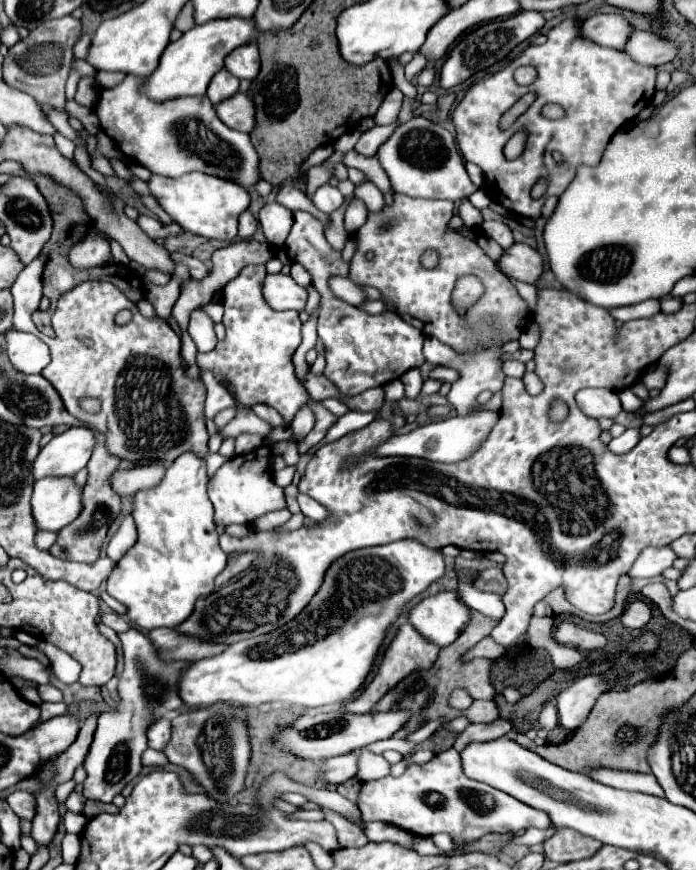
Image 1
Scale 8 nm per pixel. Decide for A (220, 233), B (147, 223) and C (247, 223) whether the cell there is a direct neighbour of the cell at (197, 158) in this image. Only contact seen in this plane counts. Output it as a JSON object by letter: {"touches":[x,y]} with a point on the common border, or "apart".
{"A":{"touches":[207,174]},"B":"apart","C":"apart"}

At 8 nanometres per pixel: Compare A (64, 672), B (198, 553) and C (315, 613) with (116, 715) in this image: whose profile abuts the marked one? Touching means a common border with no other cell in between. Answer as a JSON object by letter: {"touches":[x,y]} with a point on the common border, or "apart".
{"A":"apart","B":{"touches":[140,629]},"C":{"touches":[178,686]}}

